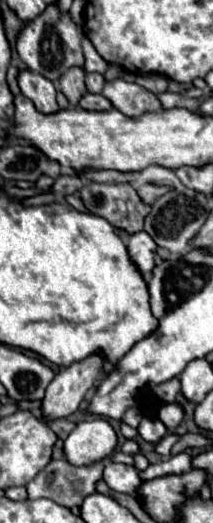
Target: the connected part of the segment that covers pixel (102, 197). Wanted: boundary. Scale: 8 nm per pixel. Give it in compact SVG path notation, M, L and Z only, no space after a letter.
M89 182L79 190L79 198L91 214L109 220L129 236L143 230L143 220L151 208L139 198L131 184Z

